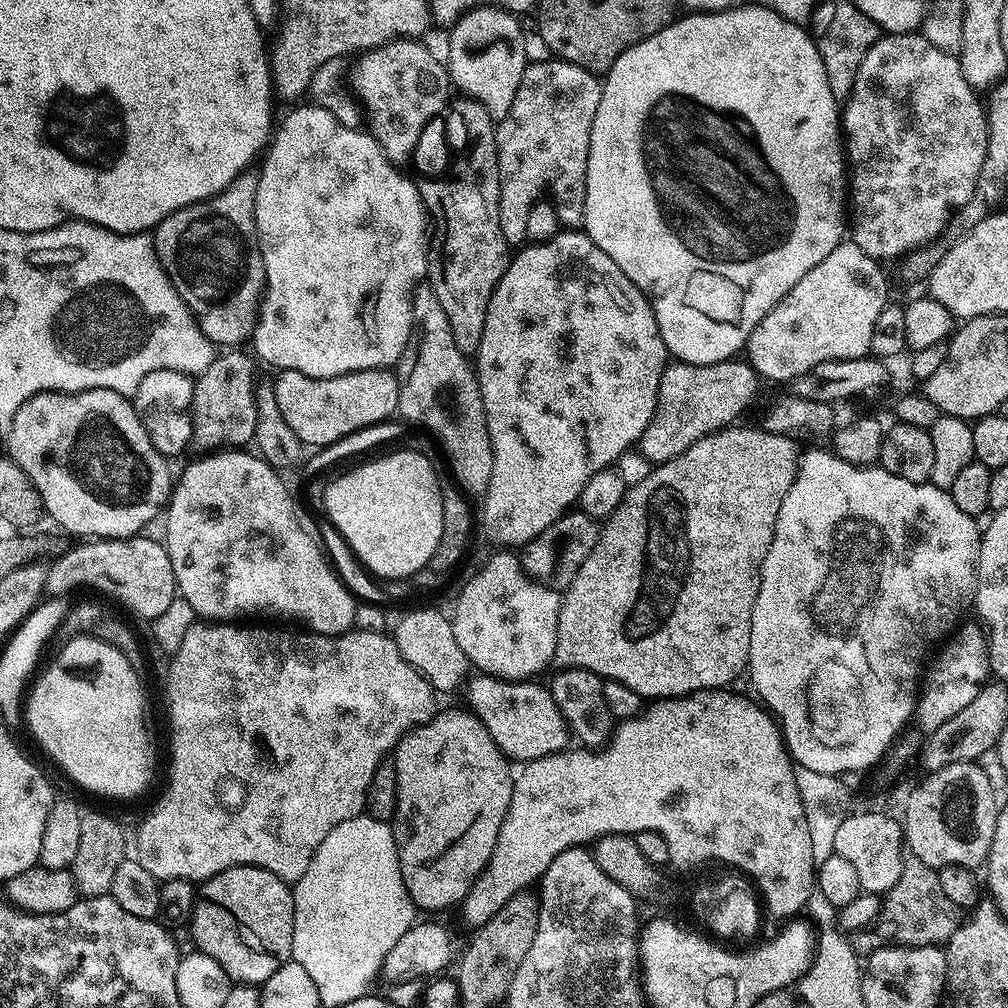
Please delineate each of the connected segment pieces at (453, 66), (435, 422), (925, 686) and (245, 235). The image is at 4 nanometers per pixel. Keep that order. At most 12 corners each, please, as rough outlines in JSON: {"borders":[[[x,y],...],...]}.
{"borders":[[[517,13],[451,25],[446,71],[501,121],[528,69]],[[431,286],[412,294],[399,415],[436,435],[451,479],[484,497],[482,390]],[[957,627],[927,665],[918,697],[925,733],[989,683],[986,633]],[[257,177],[156,225],[204,337],[240,346],[264,290]]]}

